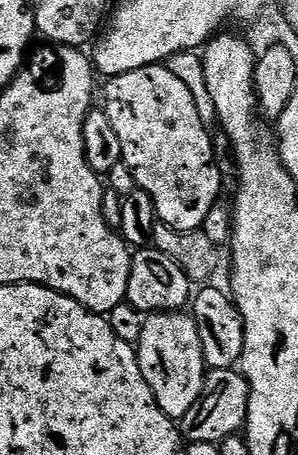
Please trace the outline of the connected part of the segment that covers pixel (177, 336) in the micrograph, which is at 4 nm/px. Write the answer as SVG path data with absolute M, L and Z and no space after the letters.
M179 311L152 313L145 318L140 342L135 344L136 360L146 377L146 385L156 398L156 404L169 419L179 421L198 401L204 388L206 364L198 329L191 314Z

